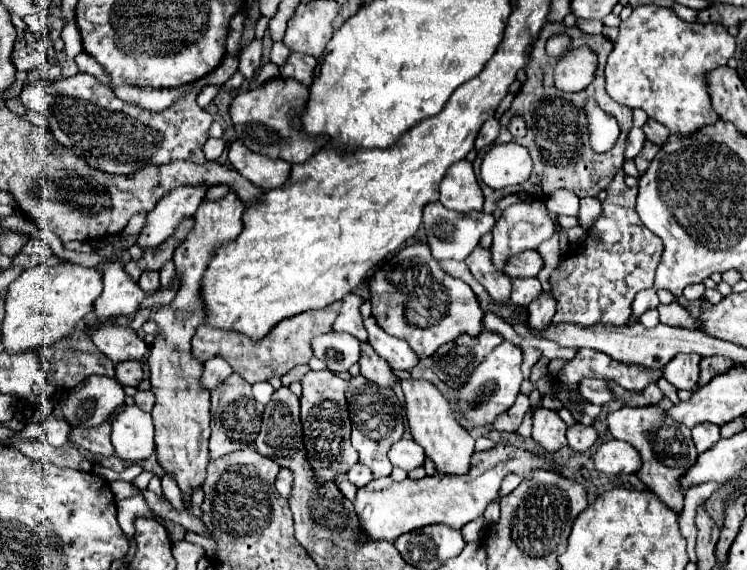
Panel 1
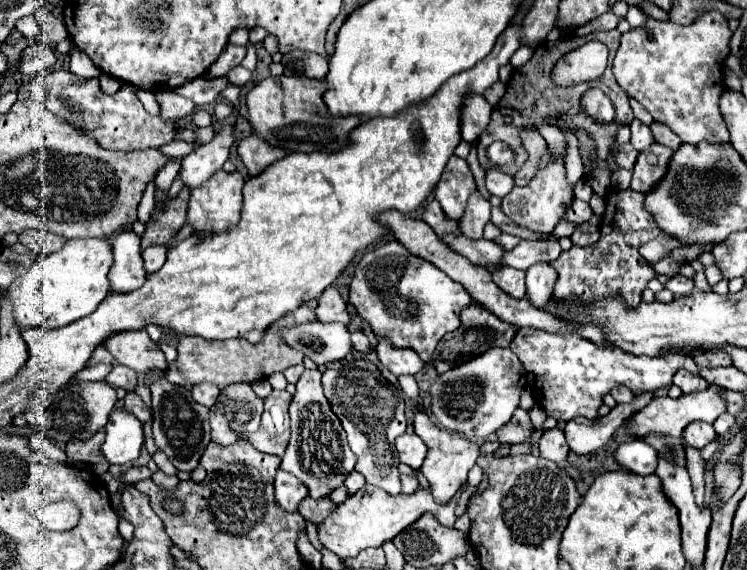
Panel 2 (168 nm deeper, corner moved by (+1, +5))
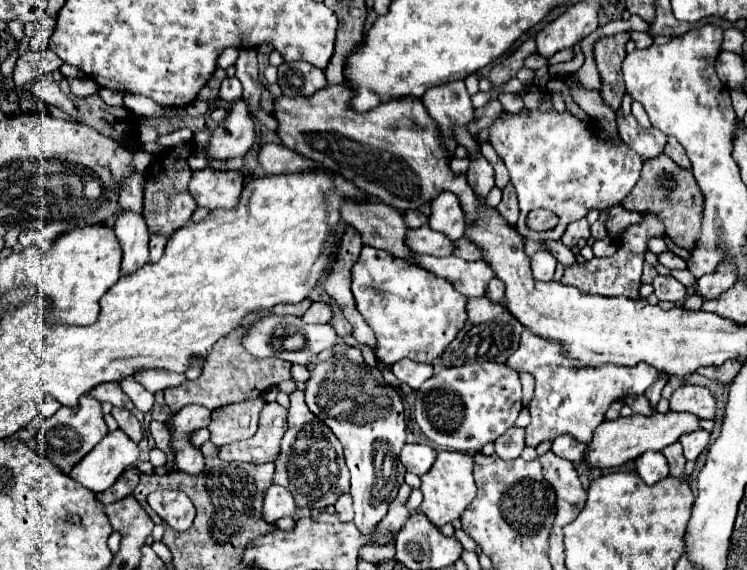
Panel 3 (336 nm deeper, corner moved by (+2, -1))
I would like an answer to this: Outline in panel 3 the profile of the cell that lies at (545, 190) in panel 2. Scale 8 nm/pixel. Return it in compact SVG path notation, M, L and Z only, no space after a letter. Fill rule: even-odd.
M528 86L520 92L520 96L524 102L524 108L518 114L502 112L490 126L488 142L494 146L498 156L504 160L506 168L510 170L510 182L516 188L516 196L520 202L520 220L516 224L516 230L530 240L560 240L566 226L584 218L590 210L602 212L602 210L608 210L612 206L620 204L630 194L630 190L636 186L644 158L640 154L634 154L634 150L630 150L624 142L610 140L604 134L604 130L594 128L594 132L592 132L590 122L576 118L570 110L566 110L564 114L558 114L556 110L540 112L540 104L544 102L546 94L540 92L538 88ZM532 208L552 210L560 218L558 226L548 232L532 232L526 226L526 216Z

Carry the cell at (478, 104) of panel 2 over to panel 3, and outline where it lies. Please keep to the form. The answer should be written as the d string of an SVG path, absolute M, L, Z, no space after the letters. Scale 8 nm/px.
M464 80L434 86L426 90L422 100L428 114L440 124L446 140L452 138L452 124L466 126L470 120L474 120L474 106L470 102L470 94L466 92Z

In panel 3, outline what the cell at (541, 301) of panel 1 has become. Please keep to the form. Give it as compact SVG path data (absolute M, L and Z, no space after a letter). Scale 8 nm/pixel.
M546 248L538 250L532 256L532 272L534 272L534 278L538 278L538 280L552 280L554 268L556 268L556 258Z

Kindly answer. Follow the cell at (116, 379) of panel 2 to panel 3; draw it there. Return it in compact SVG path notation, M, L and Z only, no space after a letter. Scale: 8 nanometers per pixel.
M116 382L96 386L94 390L88 392L88 396L92 396L94 400L98 400L100 404L110 402L112 406L120 406L120 408L124 408L124 410L132 410L132 408L134 408L134 404L130 402L130 398L122 392L120 384L116 384Z

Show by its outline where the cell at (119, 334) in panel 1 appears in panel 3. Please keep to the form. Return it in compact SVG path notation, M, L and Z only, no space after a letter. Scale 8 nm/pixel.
M144 370L144 372L138 372L134 376L136 382L140 382L148 392L156 394L160 390L166 390L166 388L174 388L174 386L180 386L182 382L186 382L186 376L184 374L176 374L176 372L168 372L168 370Z

